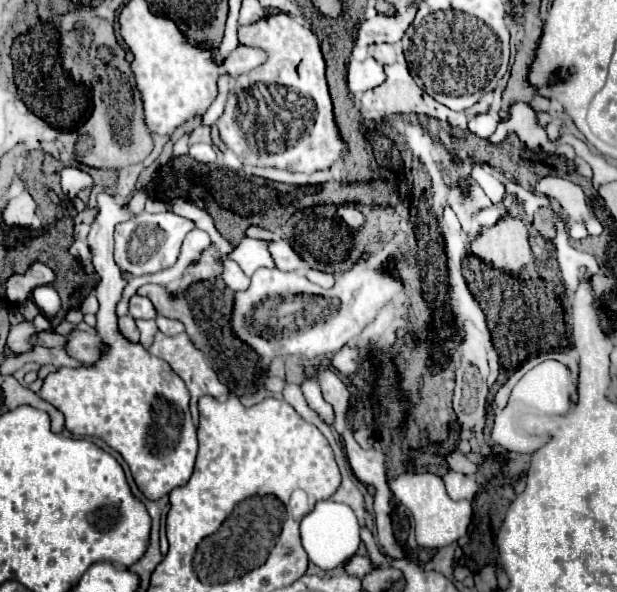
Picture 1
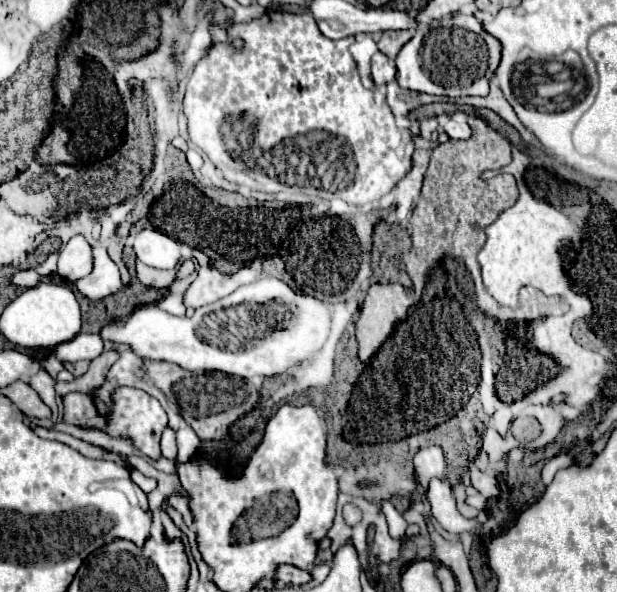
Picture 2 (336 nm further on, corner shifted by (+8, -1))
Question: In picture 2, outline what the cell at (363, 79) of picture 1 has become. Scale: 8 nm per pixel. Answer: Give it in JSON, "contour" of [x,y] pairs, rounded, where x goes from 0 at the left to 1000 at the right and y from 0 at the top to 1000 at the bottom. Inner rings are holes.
{"contour":[[[622,90],[603,93],[603,133],[609,144],[626,144],[642,130],[642,106],[629,100]]]}

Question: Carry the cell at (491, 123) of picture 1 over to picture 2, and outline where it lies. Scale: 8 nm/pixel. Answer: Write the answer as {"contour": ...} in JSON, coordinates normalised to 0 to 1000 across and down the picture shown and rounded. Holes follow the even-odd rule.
{"contour":[[[729,204],[720,211],[720,221],[726,225],[726,231],[733,235],[759,235],[762,231],[762,215],[759,208],[739,208],[739,204]]]}

